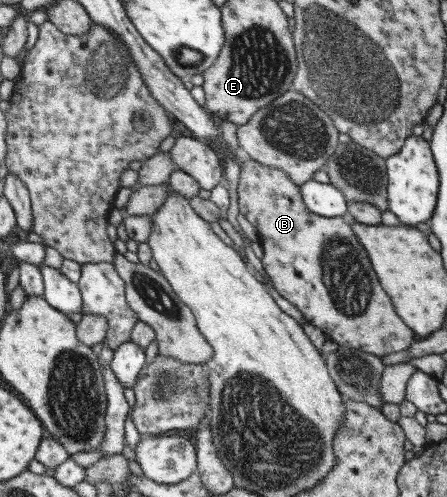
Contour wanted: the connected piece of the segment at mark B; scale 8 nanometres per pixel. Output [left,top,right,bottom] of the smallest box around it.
[237,158,415,358]

